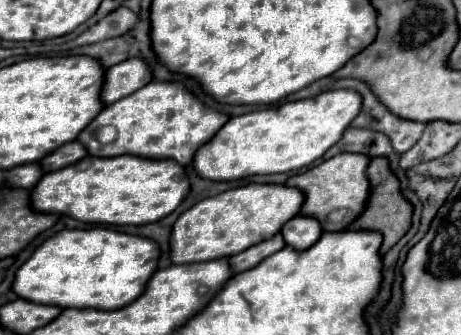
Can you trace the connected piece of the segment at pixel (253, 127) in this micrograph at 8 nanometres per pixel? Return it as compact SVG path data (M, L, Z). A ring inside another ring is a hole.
M330 90L330 92L322 92L314 98L286 102L276 108L264 108L264 110L256 110L256 112L248 112L248 114L230 118L226 122L226 126L222 126L222 130L218 130L218 134L214 134L214 138L210 142L206 142L206 146L198 148L198 154L194 154L192 166L200 178L214 180L214 182L240 180L240 178L246 178L252 174L282 174L282 172L304 168L304 166L312 164L314 160L318 160L330 146L334 146L342 138L344 130L356 118L360 108L362 108L362 98L358 92Z

